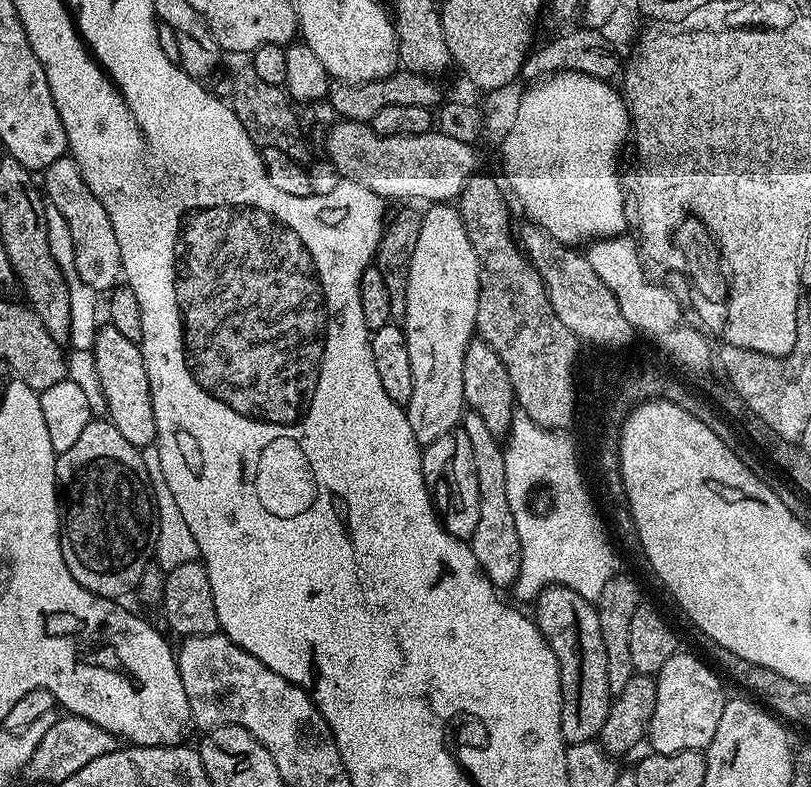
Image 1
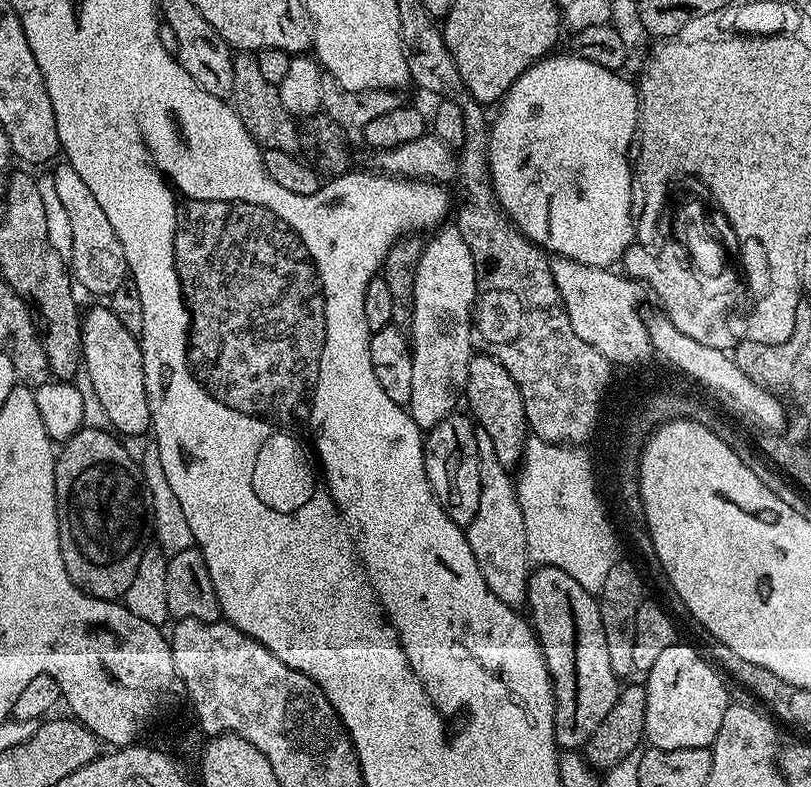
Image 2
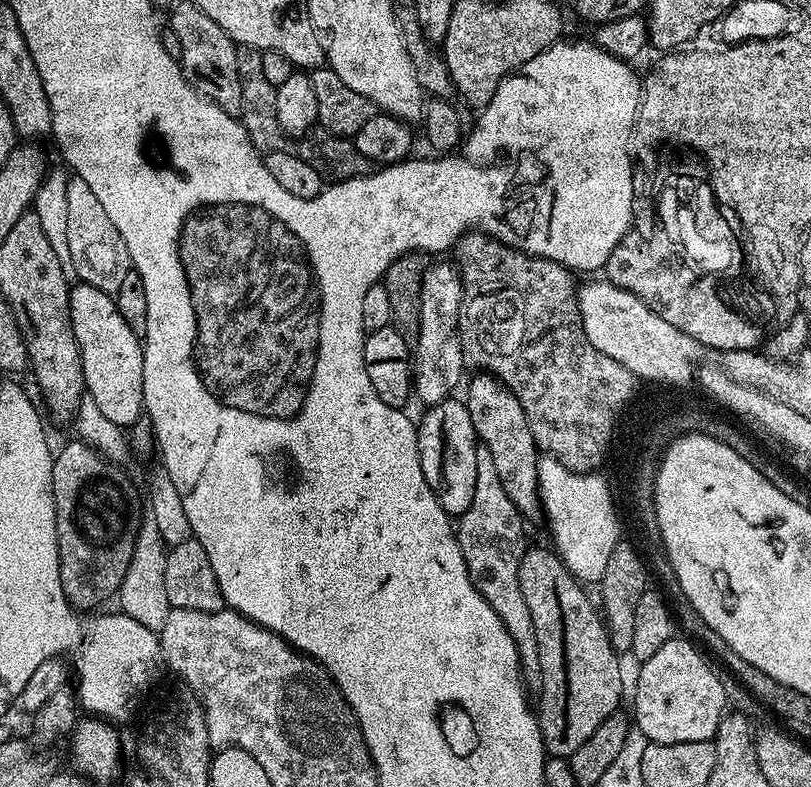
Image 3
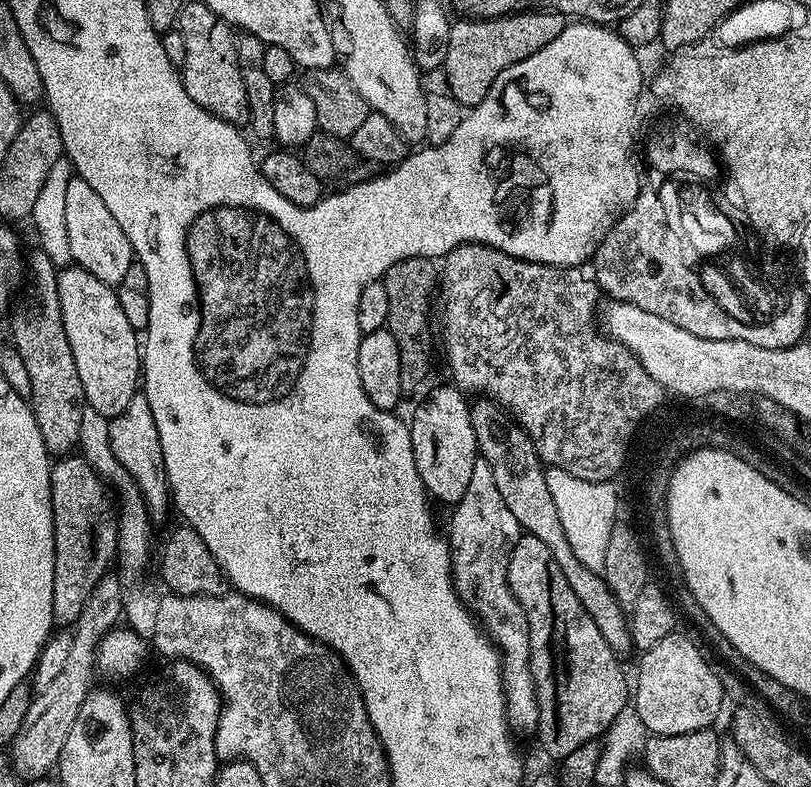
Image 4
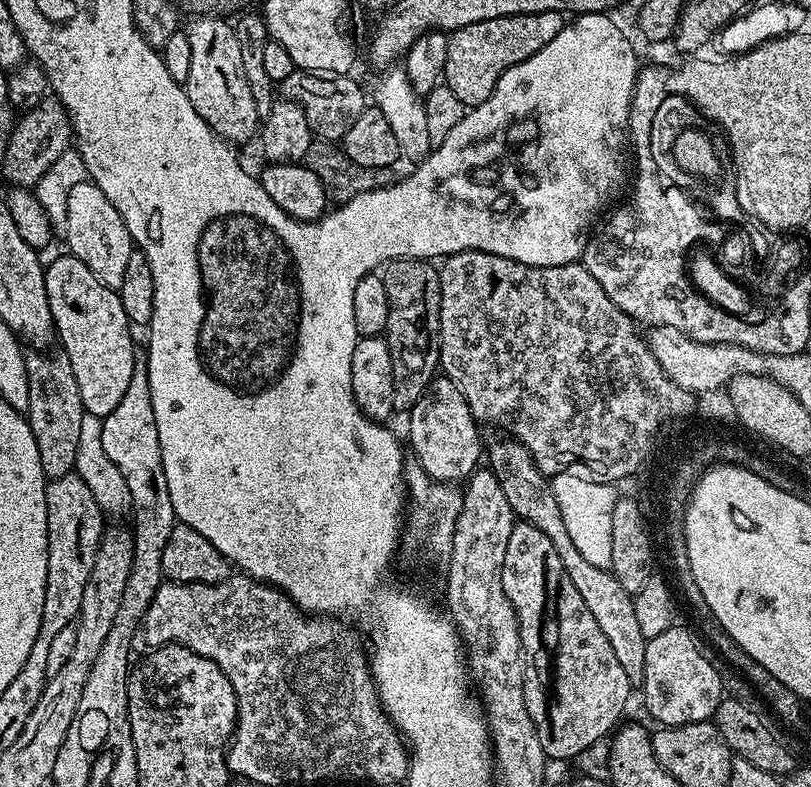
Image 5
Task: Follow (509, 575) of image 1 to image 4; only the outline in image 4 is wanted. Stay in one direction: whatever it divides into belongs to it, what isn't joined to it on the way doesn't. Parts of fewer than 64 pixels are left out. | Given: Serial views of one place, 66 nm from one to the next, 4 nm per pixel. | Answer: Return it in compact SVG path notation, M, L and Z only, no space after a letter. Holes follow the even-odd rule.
M477 458L474 462L470 486L466 486L466 494L462 494L451 512L452 521L448 524L448 532L446 528L446 539L452 550L452 585L456 587L456 595L461 602L476 617L480 627L487 632L496 649L500 651L500 673L504 679L504 701L508 707L509 725L517 733L535 733L538 726L538 698L534 690L534 678L530 674L530 626L518 598L514 598L508 585L510 554L512 547L520 540L522 529L518 518L514 518L514 514L510 514L510 509L506 507L498 485L494 482L494 473L482 458Z

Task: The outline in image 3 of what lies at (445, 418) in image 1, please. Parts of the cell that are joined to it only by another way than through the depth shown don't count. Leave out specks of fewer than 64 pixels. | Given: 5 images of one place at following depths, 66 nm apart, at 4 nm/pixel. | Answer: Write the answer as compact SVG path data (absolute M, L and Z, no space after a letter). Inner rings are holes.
M429 263L420 283L420 329L414 345L414 396L424 406L449 399L465 379L466 365L460 341L460 303L464 287L455 263Z

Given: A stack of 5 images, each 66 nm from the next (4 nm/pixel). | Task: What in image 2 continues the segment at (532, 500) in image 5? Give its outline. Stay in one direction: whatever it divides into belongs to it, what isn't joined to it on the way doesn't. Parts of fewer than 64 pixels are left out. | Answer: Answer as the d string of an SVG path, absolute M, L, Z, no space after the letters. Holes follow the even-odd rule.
M487 354L473 355L472 361L468 363L468 381L464 387L467 411L471 419L478 425L479 431L485 432L494 446L494 454L498 454L498 462L502 466L512 470L519 465L524 456L524 441L530 435L528 419L522 406L522 394L506 374L506 366L498 362L493 356Z

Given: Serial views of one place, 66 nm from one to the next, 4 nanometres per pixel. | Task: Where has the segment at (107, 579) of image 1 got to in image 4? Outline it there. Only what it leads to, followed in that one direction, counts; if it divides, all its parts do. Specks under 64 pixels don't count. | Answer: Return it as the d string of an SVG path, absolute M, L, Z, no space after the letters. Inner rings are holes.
M80 454L59 457L52 464L50 474L50 494L52 495L52 521L54 522L54 614L53 621L60 626L75 625L82 606L90 598L94 586L100 579L109 575L111 566L117 559L118 508L108 497L109 485L103 476L95 471Z

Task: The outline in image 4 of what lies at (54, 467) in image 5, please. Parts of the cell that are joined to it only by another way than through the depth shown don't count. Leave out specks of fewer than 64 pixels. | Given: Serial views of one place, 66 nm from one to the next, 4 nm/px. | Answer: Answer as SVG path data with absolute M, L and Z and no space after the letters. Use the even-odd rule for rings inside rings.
M33 250L26 256L26 276L32 279L32 301L21 312L12 316L12 340L14 351L22 358L26 374L30 374L30 403L38 422L42 442L53 457L67 456L79 445L79 430L85 410L82 381L78 378L78 366L74 366L74 354L70 354L70 342L66 339L66 326L62 326L62 308L58 306L58 269L46 253Z

